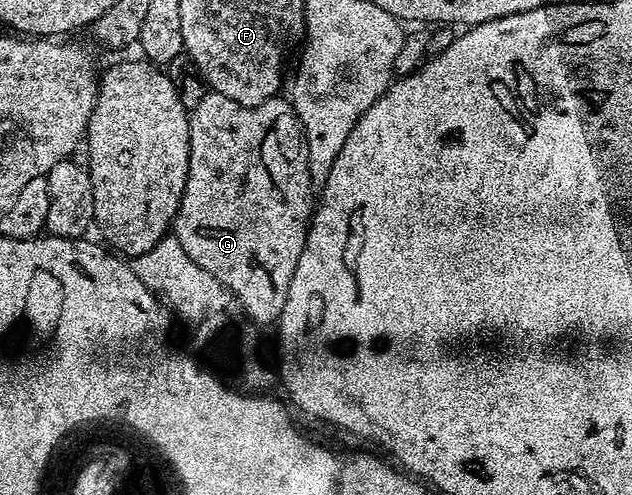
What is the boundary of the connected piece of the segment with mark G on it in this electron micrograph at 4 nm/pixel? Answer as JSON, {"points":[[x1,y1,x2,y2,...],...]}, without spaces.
{"points":[[207,91,204,99,200,99,200,104,189,110,190,162,188,163,186,186,182,192,180,207,177,215,174,216,172,226,172,236,178,240,180,247,184,247,184,251,188,251,188,259,192,259,192,263,204,267,204,271,208,271,208,275,215,277,237,299,241,312,247,313,246,317,258,327,273,326,282,316,282,308,288,299,288,287,292,283,292,275,296,275,296,263,300,259,300,251,304,251,306,231,310,227,312,210,316,205,316,189,310,176,306,133,302,130,302,124,293,104,289,100,282,100,281,96,276,96,271,101,260,103,260,107,244,107,240,103,236,103,236,99,228,99,228,95]]}

